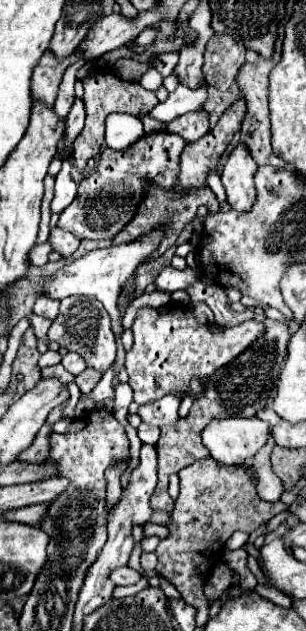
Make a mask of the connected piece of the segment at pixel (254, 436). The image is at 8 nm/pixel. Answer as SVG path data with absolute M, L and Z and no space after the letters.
M225 418L225 420L213 420L203 430L203 444L209 448L211 458L221 464L243 464L251 460L267 442L269 438L269 424L261 418Z

